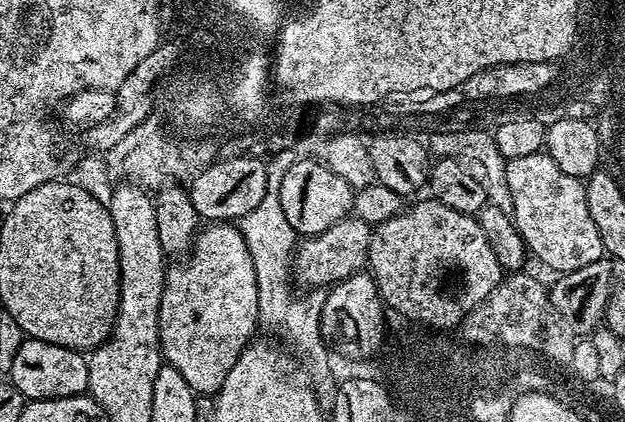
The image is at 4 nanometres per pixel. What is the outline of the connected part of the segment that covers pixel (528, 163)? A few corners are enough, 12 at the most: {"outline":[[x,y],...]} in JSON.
{"outline":[[542,150],[505,162],[513,221],[553,271],[606,255],[585,185]]}

